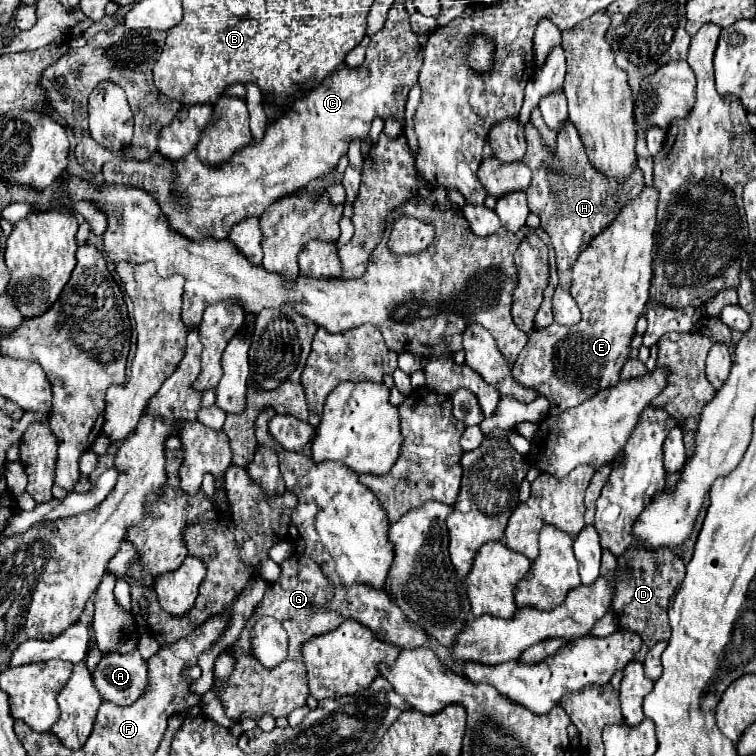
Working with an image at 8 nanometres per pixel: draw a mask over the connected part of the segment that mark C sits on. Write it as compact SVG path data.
M395 3L387 15L387 21L381 31L371 35L371 43L367 47L365 61L359 69L337 69L331 77L327 77L317 89L313 89L307 97L293 103L289 113L285 117L279 117L275 123L271 123L265 131L265 137L261 141L251 141L245 151L237 151L231 161L223 163L221 167L207 167L203 165L195 151L187 153L183 159L169 161L161 157L159 153L153 153L147 161L141 163L145 171L139 173L123 173L117 163L103 165L103 183L105 185L125 185L125 187L139 187L145 189L161 207L161 213L167 217L167 223L173 231L179 235L199 241L199 239L225 239L229 229L243 219L249 217L261 217L261 213L275 203L277 199L297 193L303 187L307 187L309 181L323 177L331 173L341 155L347 153L347 147L353 137L367 137L373 117L395 117L403 121L405 103L409 89L417 83L423 55L421 49L427 45L427 35L415 35L409 25L409 15L401 3Z

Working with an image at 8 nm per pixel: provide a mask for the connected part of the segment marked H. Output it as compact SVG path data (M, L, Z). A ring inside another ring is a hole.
M527 123L525 125L525 141L527 141L527 153L523 157L523 163L535 171L533 181L527 195L527 205L531 213L537 213L541 217L541 227L551 237L551 243L555 247L557 257L557 273L559 273L559 287L553 295L553 315L555 321L561 325L575 325L581 317L577 303L573 301L569 293L571 285L571 267L579 253L589 245L589 241L601 233L601 229L607 229L621 211L621 207L637 197L641 193L643 185L643 173L641 169L633 169L631 177L623 183L605 177L599 173L587 159L587 153L583 149L583 143L577 135L577 129L571 123L565 123L563 129L557 133L557 145L551 151L551 147L541 139L539 131Z

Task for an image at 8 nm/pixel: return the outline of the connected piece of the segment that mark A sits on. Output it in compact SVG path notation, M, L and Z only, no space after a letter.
M139 651L131 653L111 653L101 659L93 673L95 687L105 701L115 705L131 705L149 687L147 663L141 659Z

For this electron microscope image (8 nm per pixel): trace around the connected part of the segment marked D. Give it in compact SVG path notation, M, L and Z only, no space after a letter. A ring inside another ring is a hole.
M661 547L659 551L633 551L629 559L627 573L627 551L617 557L617 595L613 599L613 611L619 619L619 629L637 633L647 647L657 641L669 639L669 621L667 621L667 605L677 585L683 581L685 563L677 557L669 547Z

